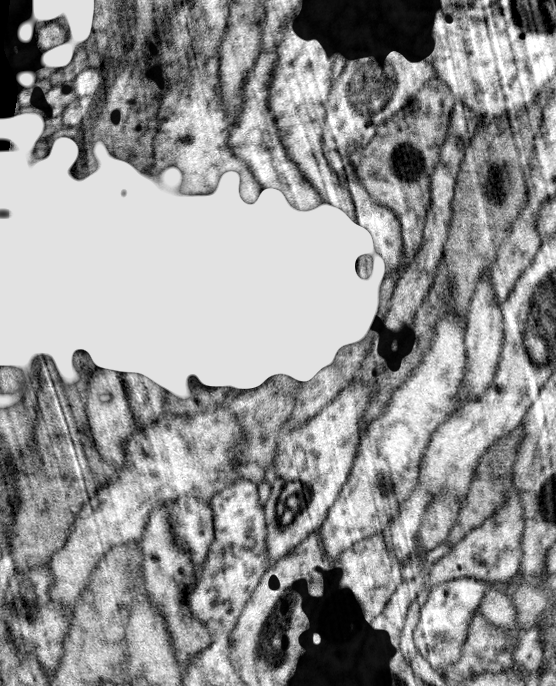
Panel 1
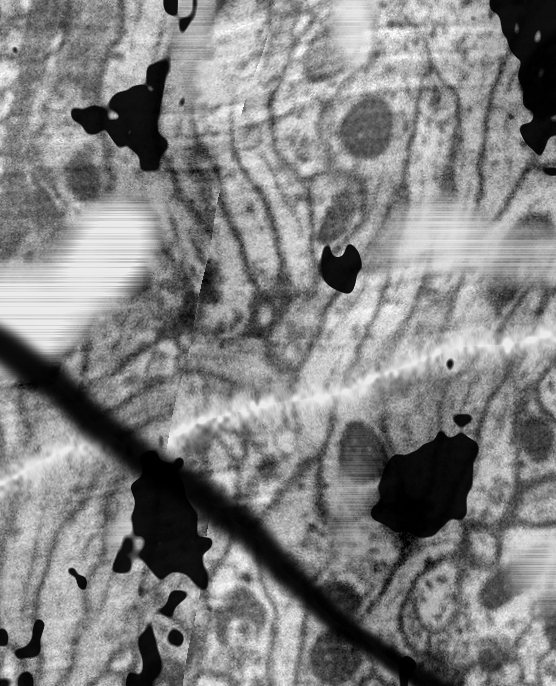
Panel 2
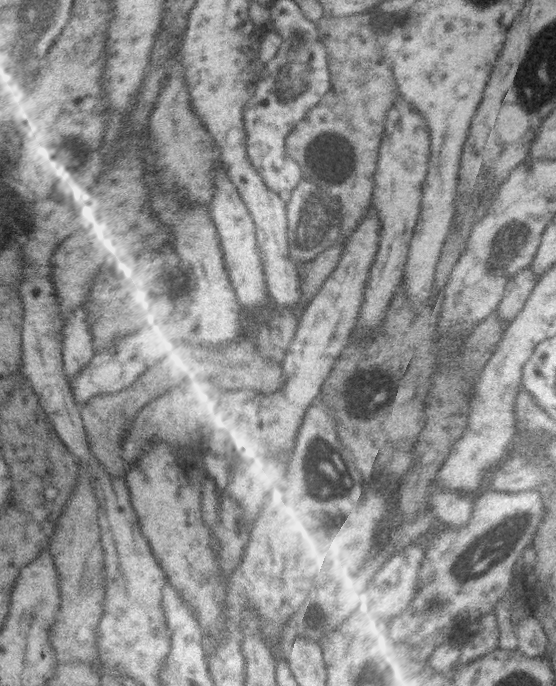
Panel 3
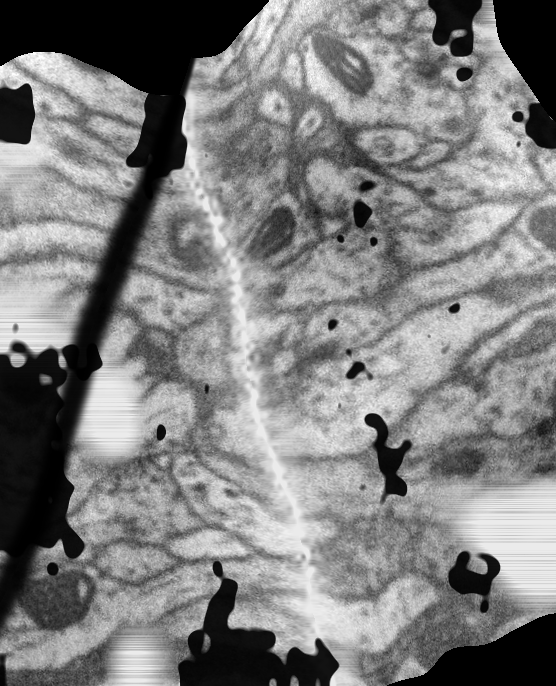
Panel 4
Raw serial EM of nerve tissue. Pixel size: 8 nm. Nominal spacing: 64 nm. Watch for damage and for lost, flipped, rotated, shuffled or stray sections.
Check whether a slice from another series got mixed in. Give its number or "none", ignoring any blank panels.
none

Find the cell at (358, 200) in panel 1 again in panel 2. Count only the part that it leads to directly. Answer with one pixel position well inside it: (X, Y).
(338, 205)

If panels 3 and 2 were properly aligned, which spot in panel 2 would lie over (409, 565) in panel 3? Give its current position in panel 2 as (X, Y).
(438, 582)

